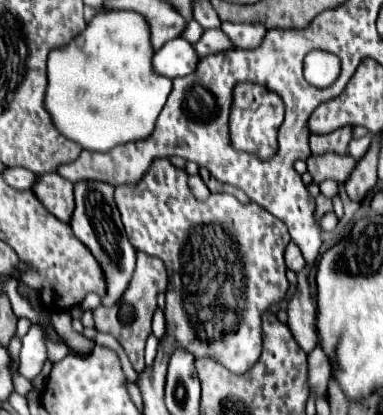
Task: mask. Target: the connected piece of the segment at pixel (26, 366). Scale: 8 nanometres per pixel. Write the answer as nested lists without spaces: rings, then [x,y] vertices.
[[[31,325],[29,333],[23,337],[23,347],[19,355],[19,375],[29,381],[39,375],[47,359],[44,336],[45,332],[40,325]]]

